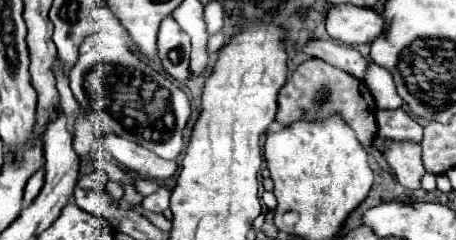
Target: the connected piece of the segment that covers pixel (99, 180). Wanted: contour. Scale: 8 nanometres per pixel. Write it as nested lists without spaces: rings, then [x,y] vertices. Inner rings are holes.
[[[94,170],[94,172],[86,174],[86,176],[80,176],[76,186],[78,186],[78,188],[84,188],[84,190],[96,190],[96,192],[104,192],[106,182],[108,182],[106,174],[104,174],[102,170]]]

